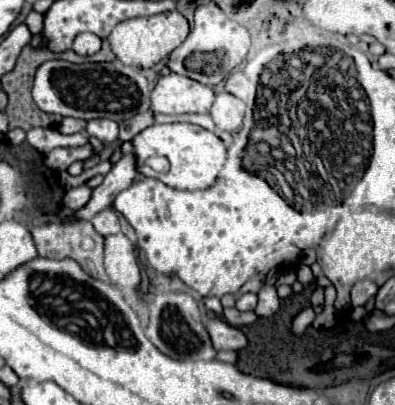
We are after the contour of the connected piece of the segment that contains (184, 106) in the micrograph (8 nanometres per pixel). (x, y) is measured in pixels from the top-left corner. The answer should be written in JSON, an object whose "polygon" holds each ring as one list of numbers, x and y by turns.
{"polygon":[[165,74,157,80,151,92,153,112,161,114,207,114,213,104,213,90,187,76]]}

